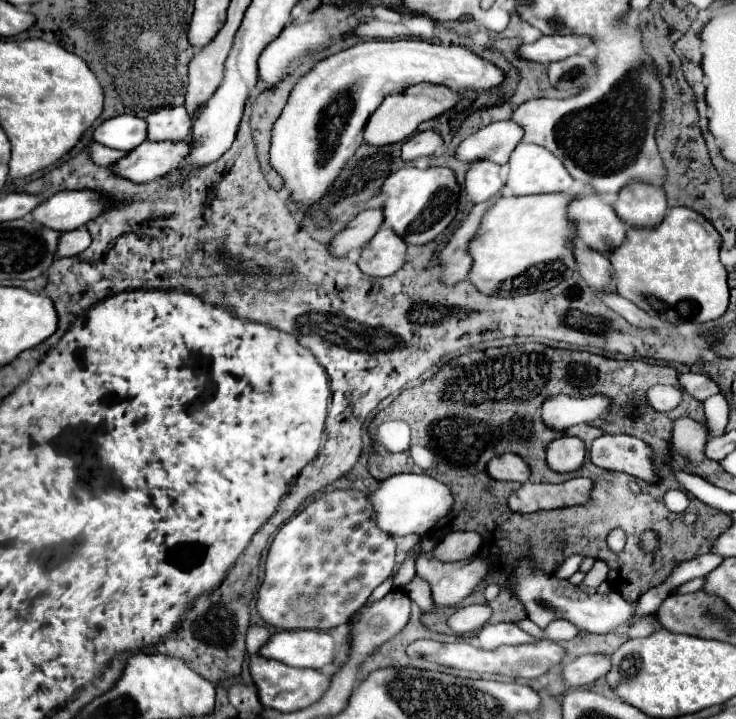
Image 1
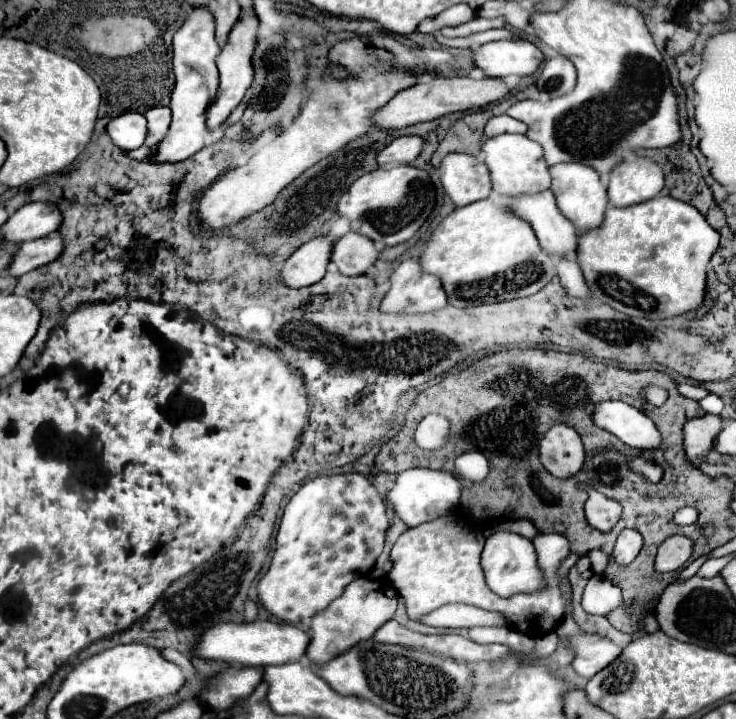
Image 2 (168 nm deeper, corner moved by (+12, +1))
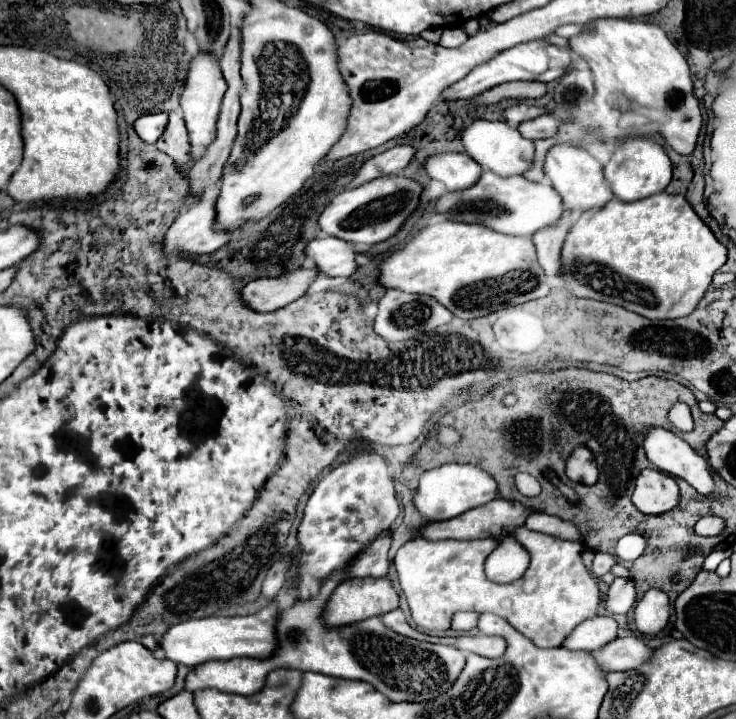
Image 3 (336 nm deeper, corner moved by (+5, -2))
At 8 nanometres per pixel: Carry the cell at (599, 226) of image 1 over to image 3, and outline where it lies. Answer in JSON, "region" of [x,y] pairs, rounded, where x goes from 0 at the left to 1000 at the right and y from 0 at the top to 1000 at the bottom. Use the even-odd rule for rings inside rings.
{"region":[[[760,200],[751,203],[743,211],[740,223],[740,242],[749,250],[751,261],[762,270],[765,287],[776,295],[795,295],[800,289],[819,289],[825,278],[833,278],[833,267],[825,261],[825,253],[819,250],[819,228],[811,225],[798,209],[776,203],[776,200]]]}

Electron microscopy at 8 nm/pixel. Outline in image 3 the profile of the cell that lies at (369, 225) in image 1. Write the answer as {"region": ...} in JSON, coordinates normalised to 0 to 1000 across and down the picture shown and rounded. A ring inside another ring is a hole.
{"region":[[[401,373],[395,384],[379,389],[344,389],[330,398],[330,417],[349,434],[371,434],[409,414],[420,403],[420,392],[431,384],[428,373]]]}

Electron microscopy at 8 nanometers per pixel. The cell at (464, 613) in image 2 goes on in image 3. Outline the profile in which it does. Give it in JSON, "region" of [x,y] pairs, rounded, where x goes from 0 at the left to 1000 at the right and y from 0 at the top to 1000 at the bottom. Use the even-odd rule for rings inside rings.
{"region":[[[621,851],[615,857],[615,862],[613,862],[613,873],[615,876],[635,879],[635,876],[648,873],[648,862],[651,862],[651,854],[648,851]]]}

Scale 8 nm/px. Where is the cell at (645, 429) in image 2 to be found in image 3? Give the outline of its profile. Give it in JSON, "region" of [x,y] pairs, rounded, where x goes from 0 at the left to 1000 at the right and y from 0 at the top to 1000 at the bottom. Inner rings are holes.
{"region":[[[879,595],[879,601],[874,601],[874,626],[887,651],[933,668],[958,690],[969,684],[969,665],[961,654],[961,640],[912,598]]]}

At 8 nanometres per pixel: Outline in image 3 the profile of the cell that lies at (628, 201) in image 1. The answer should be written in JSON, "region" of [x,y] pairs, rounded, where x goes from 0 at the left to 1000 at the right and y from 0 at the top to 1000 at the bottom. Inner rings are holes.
{"region":[[[852,192],[844,209],[836,209],[822,231],[822,250],[833,264],[836,275],[846,281],[874,278],[885,270],[901,267],[912,253],[912,225],[904,209],[882,192]]]}

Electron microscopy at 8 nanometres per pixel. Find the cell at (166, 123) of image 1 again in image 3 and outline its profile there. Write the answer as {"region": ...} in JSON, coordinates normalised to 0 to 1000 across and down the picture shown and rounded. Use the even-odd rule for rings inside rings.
{"region":[[[243,153],[230,156],[227,161],[230,161],[230,172],[227,172],[221,189],[211,197],[211,203],[219,211],[230,214],[240,228],[251,228],[257,223],[260,203],[257,203],[257,192],[254,192],[249,161],[246,161]]]}

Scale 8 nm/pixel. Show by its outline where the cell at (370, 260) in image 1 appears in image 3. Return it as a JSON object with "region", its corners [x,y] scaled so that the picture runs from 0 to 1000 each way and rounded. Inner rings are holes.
{"region":[[[442,328],[420,337],[414,350],[425,359],[428,373],[444,384],[471,387],[480,384],[488,373],[485,348],[471,334],[461,334],[455,328]]]}

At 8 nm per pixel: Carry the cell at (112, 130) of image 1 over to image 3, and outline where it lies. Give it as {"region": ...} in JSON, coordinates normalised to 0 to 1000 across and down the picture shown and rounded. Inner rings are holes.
{"region":[[[197,159],[183,167],[181,178],[197,200],[211,200],[227,175],[227,159]]]}

